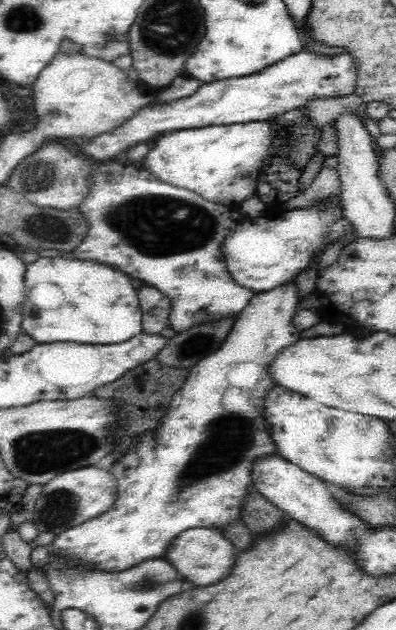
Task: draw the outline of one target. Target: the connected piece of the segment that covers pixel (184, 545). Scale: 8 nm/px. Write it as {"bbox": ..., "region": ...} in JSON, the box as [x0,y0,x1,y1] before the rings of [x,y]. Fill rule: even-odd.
{"bbox":[166,528,235,586],"region":[[[194,528],[183,531],[166,550],[166,558],[179,571],[187,584],[195,586],[209,586],[229,576],[231,568],[235,566],[234,544],[223,531],[217,529]]]}

